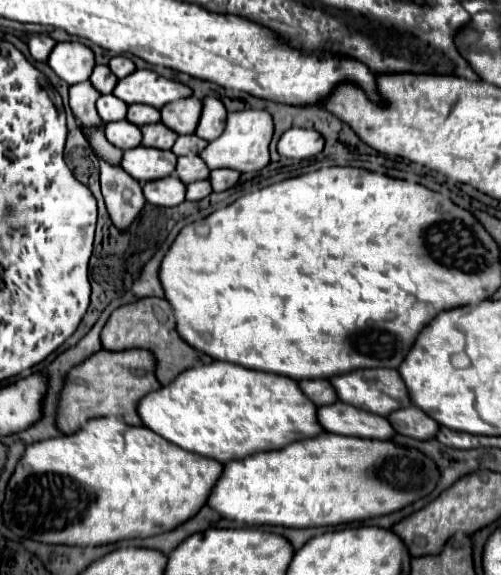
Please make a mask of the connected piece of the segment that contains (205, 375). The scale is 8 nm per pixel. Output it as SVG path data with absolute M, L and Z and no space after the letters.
M223 361L191 367L137 403L137 415L147 429L185 451L219 463L319 435L315 413L317 407L297 391L297 381Z

